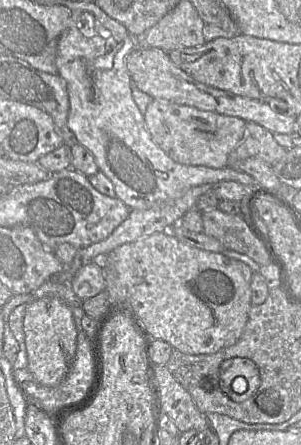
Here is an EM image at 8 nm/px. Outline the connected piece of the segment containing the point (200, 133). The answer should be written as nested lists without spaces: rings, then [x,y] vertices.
[[[153,99],[144,113],[153,141],[175,162],[220,169],[227,166],[230,152],[244,136],[246,121],[241,118],[203,111],[161,99]]]

